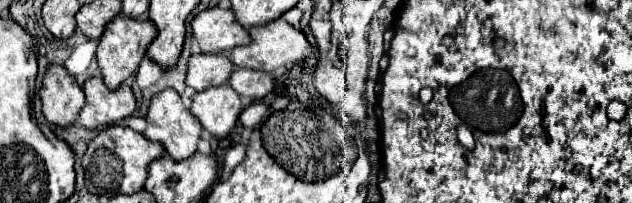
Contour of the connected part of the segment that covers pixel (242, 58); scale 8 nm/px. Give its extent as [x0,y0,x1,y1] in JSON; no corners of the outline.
[233,18,311,72]

